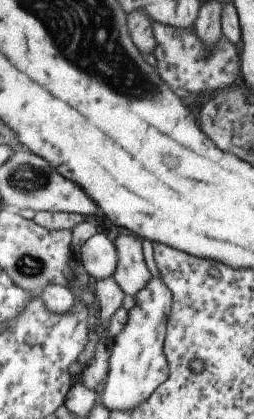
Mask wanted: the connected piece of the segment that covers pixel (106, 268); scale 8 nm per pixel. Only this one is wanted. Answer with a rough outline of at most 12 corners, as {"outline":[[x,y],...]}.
{"outline":[[96,233],[82,247],[92,281],[111,278],[119,250],[109,236]]}

